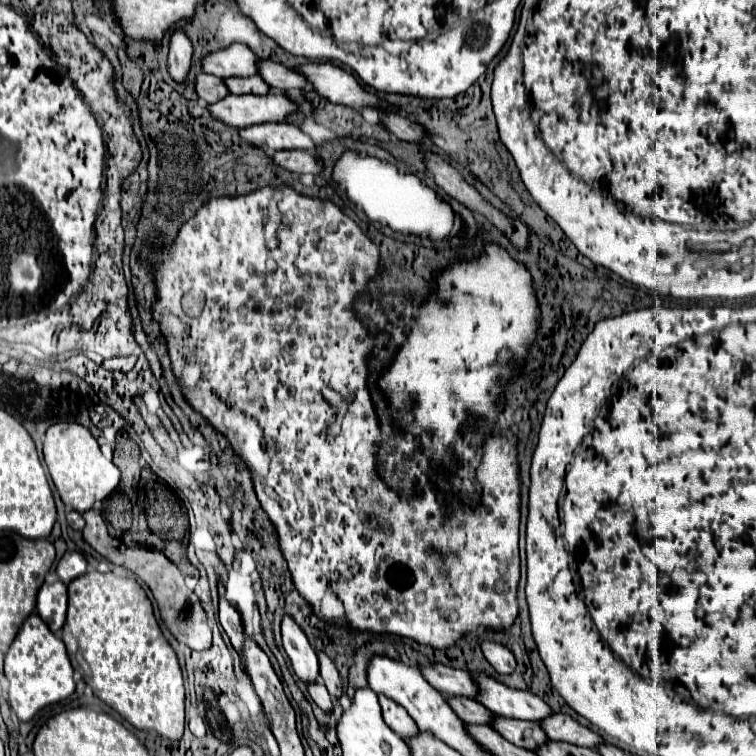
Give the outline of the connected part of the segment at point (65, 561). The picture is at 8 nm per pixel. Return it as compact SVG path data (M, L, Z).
M65 553L57 565L57 575L65 585L81 577L85 571L87 571L87 561L81 553Z

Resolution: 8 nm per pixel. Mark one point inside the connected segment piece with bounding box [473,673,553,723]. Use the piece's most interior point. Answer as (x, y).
(504, 701)

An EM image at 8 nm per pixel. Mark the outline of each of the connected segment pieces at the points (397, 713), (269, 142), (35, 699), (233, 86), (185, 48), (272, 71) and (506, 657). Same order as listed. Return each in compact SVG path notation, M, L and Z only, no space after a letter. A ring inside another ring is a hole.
M379 695L379 703L381 703L381 709L383 709L383 719L385 723L401 737L405 739L411 739L419 733L419 727L417 723L411 719L411 715L399 705L395 703L393 699L385 697L385 695Z
M289 121L251 125L247 129L241 129L241 137L267 153L281 151L281 149L311 151L317 147L307 133L303 133L295 123L289 123Z
M37 613L27 617L15 641L11 643L5 655L5 677L9 681L11 707L21 721L31 721L39 709L59 703L75 691L73 667L67 655L67 647L55 633L49 631Z
M259 75L253 77L229 77L225 79L227 87L231 93L243 95L243 93L253 93L253 95L267 95L269 93L269 85L265 81L261 81Z
M175 31L171 35L171 45L169 45L169 75L173 81L183 83L189 75L191 69L191 41L183 31Z
M261 61L259 63L259 75L271 85L271 87L277 87L281 91L301 91L309 85L309 81L305 81L305 75L301 77L301 73L297 73L295 69L289 69L281 63L275 63L275 61Z
M485 641L485 643L481 645L481 649L483 649L487 661L495 667L497 673L509 675L509 673L515 671L515 667L517 667L515 657L513 657L513 653L511 653L509 649L505 649L503 645L497 645L497 643L493 643L493 641Z

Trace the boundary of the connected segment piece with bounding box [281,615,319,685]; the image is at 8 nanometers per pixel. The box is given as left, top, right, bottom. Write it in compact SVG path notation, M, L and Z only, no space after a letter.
M289 615L283 617L281 623L281 633L283 633L283 647L291 659L295 675L305 683L315 683L319 677L319 659L315 649L309 645L305 633L293 623Z

